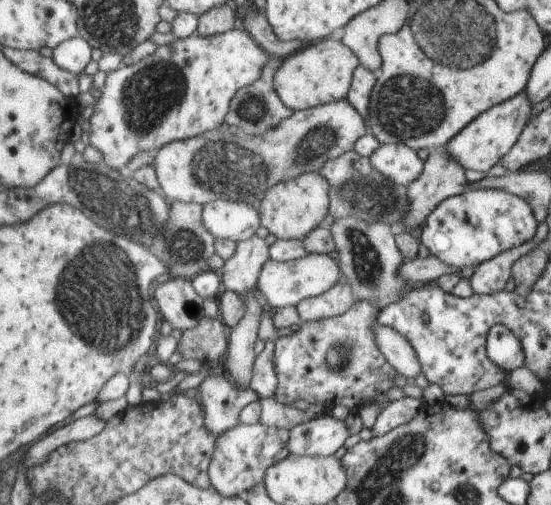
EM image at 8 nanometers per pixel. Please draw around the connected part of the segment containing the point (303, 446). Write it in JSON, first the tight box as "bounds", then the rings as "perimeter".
{"bounds":[289,413,349,456],"perimeter":[[[330,413],[297,424],[290,430],[289,449],[295,456],[331,456],[335,454],[349,436],[345,421],[336,419]]]}

